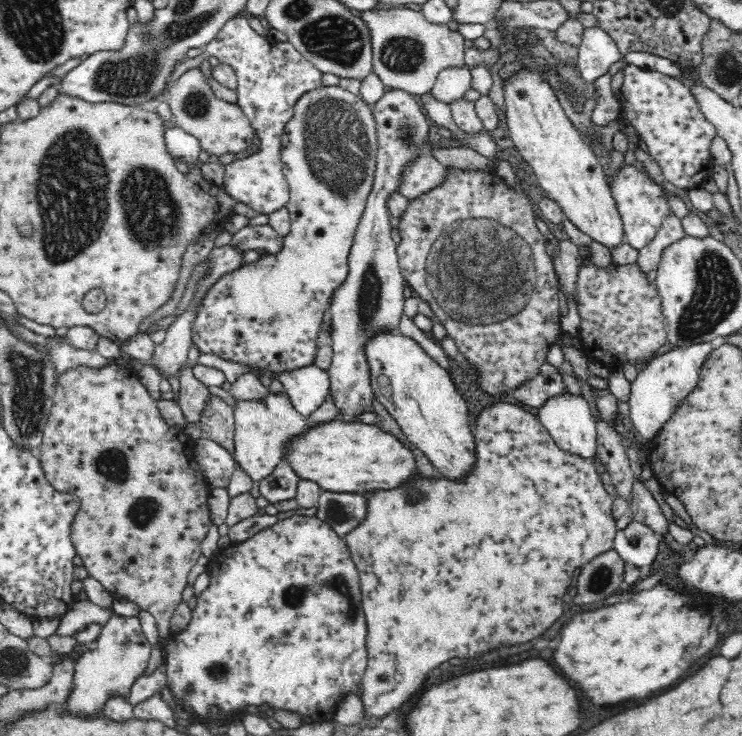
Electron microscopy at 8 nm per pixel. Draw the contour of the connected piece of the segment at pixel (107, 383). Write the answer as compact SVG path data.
M114 360L100 368L88 367L88 365L78 365L69 368L64 374L57 376L57 392L53 399L53 405L44 427L43 441L37 449L37 455L42 461L44 477L50 481L54 489L60 492L67 492L76 495L81 500L80 508L76 512L74 522L72 522L72 545L74 545L76 554L82 559L88 575L100 582L102 587L106 588L112 596L119 599L127 599L136 603L142 610L147 611L154 616L159 628L160 639L168 641L172 632L170 631L170 620L177 606L183 602L182 592L188 586L188 573L190 568L196 564L197 558L200 558L200 543L206 534L208 528L212 525L208 507L208 497L210 488L196 462L192 441L185 436L182 428L168 425L158 411L157 400L152 398L144 384L140 383L139 372L133 365L126 362Z

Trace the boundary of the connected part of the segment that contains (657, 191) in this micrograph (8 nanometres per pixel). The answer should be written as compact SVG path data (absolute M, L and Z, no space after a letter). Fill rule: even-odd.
M624 164L616 176L612 176L610 191L616 201L623 222L624 232L627 233L628 244L636 250L640 250L653 242L664 218L670 214L668 198L662 190L662 186L650 180L644 172L640 172L632 164Z

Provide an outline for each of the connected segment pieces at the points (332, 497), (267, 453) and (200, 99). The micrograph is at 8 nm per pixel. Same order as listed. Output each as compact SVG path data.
M324 491L316 507L315 516L343 537L364 522L368 499L360 493Z
M265 391L262 400L240 400L233 406L233 457L240 470L253 482L270 476L274 468L287 459L288 444L306 432L307 417L302 416L289 402L284 392L275 394Z
M199 67L192 68L184 72L167 90L167 97L164 101L170 105L172 110L172 115L174 121L176 121L176 126L184 130L187 134L194 136L201 145L201 149L207 151L210 156L215 154L220 156L223 154L236 154L240 151L246 150L253 143L254 134L259 134L254 132L252 125L248 120L248 117L244 115L238 104L230 104L230 102L224 102L220 98L217 98L216 93L212 91L206 77L202 73Z

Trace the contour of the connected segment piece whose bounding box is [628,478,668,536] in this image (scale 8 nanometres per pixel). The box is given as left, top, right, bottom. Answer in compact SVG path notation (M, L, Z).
M637 478L634 480L628 511L634 521L649 526L654 532L662 536L668 532L668 520L664 517L660 505L650 490Z

